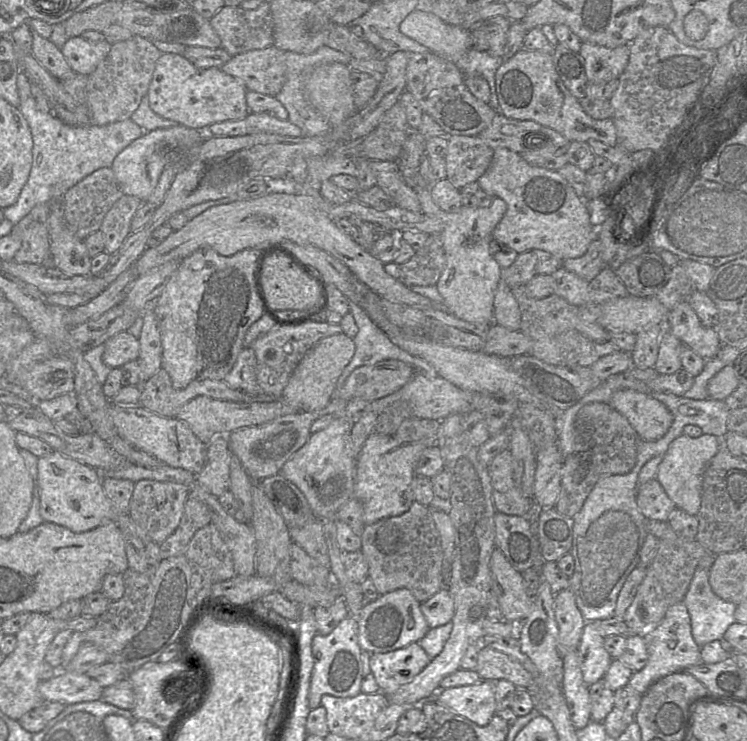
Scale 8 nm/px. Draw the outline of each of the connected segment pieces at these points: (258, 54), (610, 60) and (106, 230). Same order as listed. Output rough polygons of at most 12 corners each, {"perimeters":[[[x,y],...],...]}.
{"perimeters":[[[274,45],[236,54],[221,69],[274,97],[286,80]],[[582,42],[587,80],[618,79],[630,46],[614,48]],[[124,194],[105,215],[101,230],[112,255],[130,235],[143,201]]]}

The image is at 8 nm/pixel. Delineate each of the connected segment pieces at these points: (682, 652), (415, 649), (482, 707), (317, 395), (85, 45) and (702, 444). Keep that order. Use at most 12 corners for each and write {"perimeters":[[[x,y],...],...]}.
{"perimeters":[[[684,601],[644,633],[646,665],[628,685],[660,678],[701,663]],[[419,643],[371,654],[369,666],[387,696],[430,660]],[[494,680],[438,690],[434,697],[477,725],[496,713]],[[340,332],[320,339],[280,397],[298,412],[333,398],[355,352]],[[77,36],[61,51],[74,72],[89,76],[108,55],[106,41]],[[681,435],[655,479],[697,516],[703,474],[720,439]]]}

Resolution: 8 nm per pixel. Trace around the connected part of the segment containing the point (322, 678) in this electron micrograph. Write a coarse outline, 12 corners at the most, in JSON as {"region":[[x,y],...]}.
{"region":[[357,619],[312,640],[311,710],[354,697],[363,675]]}

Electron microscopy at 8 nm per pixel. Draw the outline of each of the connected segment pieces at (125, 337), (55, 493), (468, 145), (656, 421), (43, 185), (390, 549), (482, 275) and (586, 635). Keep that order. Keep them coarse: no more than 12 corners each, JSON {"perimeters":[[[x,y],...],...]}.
{"perimeters":[[[119,332],[103,344],[111,369],[139,356],[139,339]],[[57,451],[38,457],[40,514],[74,532],[115,522],[162,560],[103,490],[101,472]],[[450,135],[446,178],[477,180],[494,149],[478,135]],[[619,390],[608,404],[640,439],[664,437],[669,409],[641,392]],[[18,74],[32,166],[14,225],[62,198],[146,131],[179,124],[156,114],[147,93],[131,119],[70,126],[37,108]],[[427,506],[365,525],[360,550],[379,595],[422,602],[443,587]],[[429,187],[422,212],[440,217],[445,265],[436,283],[447,311],[494,323],[502,268],[492,233],[507,210],[441,211]],[[587,622],[577,648],[584,682],[605,675],[613,658],[596,622]]]}

